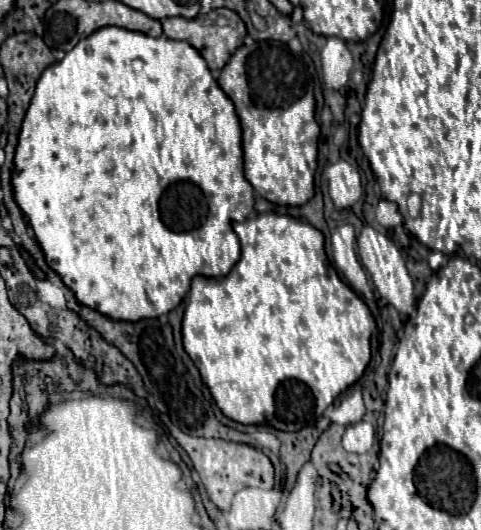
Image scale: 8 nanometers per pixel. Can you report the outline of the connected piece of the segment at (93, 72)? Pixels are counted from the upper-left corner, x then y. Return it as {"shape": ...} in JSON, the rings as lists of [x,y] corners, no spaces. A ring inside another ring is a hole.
{"shape":[[[117,26],[99,28],[89,38],[83,38],[61,62],[47,66],[41,74],[19,132],[13,164],[13,196],[35,232],[35,240],[43,250],[45,262],[61,276],[63,284],[73,290],[79,304],[97,310],[111,320],[137,322],[169,314],[189,292],[191,280],[197,274],[205,278],[225,278],[239,260],[241,250],[237,234],[233,232],[233,223],[244,221],[254,207],[253,186],[243,176],[241,126],[233,102],[219,88],[205,60],[201,60],[201,54],[185,42],[169,40],[167,36],[151,38]]]}

